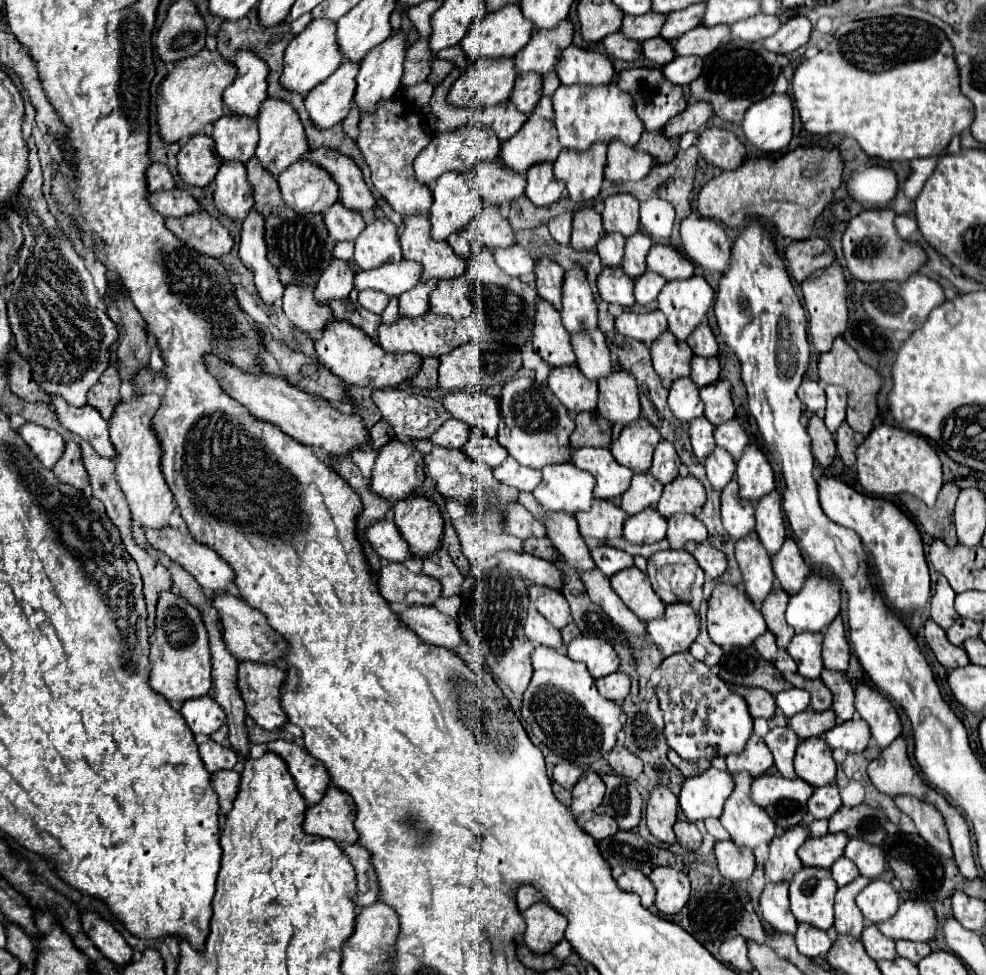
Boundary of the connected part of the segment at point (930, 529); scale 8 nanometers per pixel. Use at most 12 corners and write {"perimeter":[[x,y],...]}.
{"perimeter":[[942,487],[934,507],[902,493],[900,501],[924,531],[954,547],[954,503],[960,489]]}

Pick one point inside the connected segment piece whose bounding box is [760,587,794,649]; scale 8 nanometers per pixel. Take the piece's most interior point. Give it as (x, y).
(774, 605)

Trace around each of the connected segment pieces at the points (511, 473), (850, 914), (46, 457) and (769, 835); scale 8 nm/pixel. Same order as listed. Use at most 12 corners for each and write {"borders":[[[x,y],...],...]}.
{"borders":[[[514,457],[494,469],[494,477],[518,491],[532,491],[542,481],[538,469]],[[858,875],[836,893],[836,933],[862,935],[854,899],[870,881]],[[24,423],[18,429],[32,453],[52,469],[64,453],[62,435]],[[734,773],[720,823],[738,847],[754,849],[776,835],[770,815],[750,799],[754,781]]]}

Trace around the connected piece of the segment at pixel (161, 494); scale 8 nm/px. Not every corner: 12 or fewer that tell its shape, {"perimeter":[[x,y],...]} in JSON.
{"perimeter":[[162,397],[114,407],[110,441],[134,521],[166,527],[174,509],[152,415]]}

